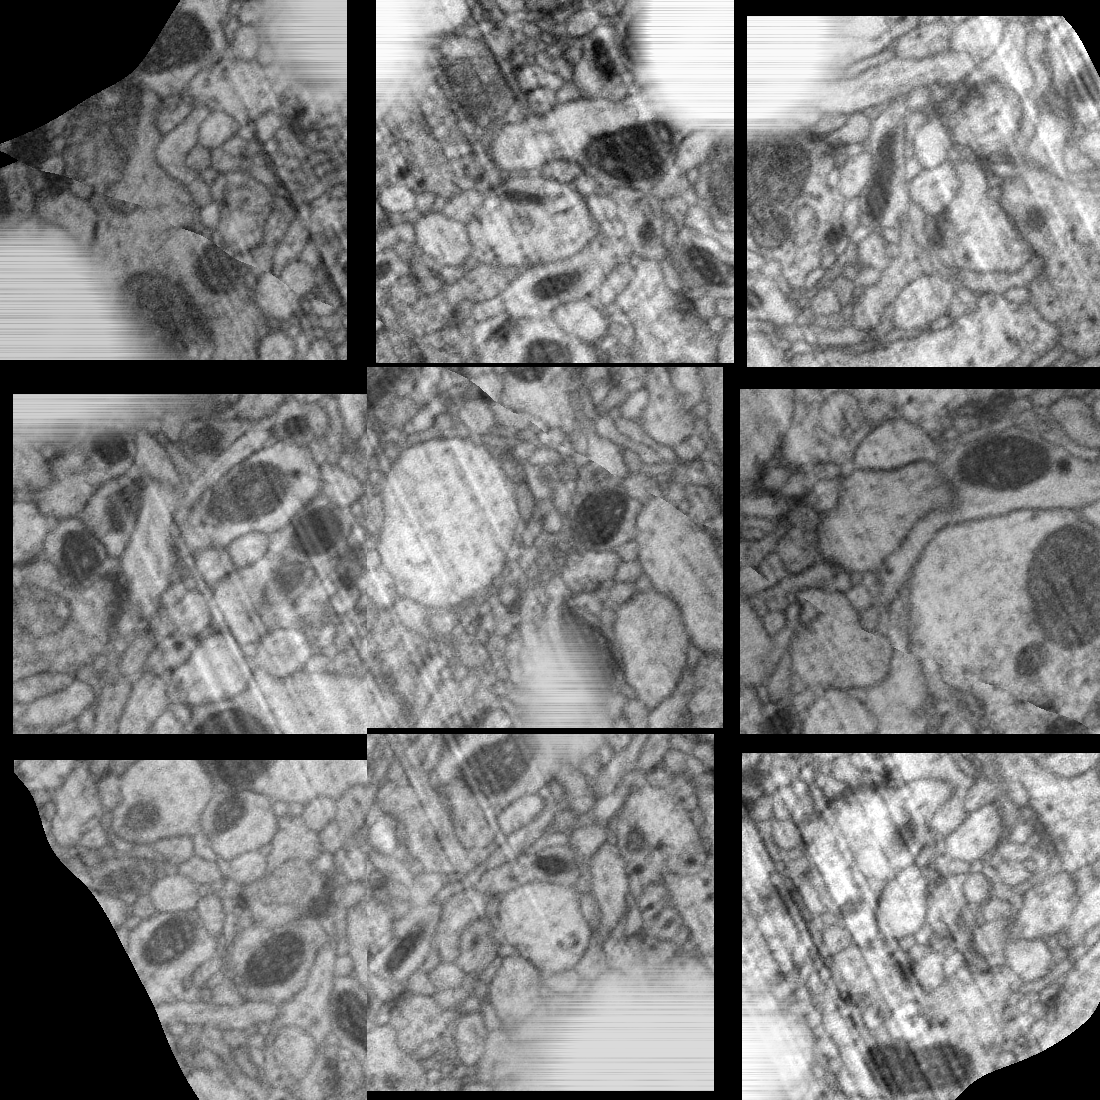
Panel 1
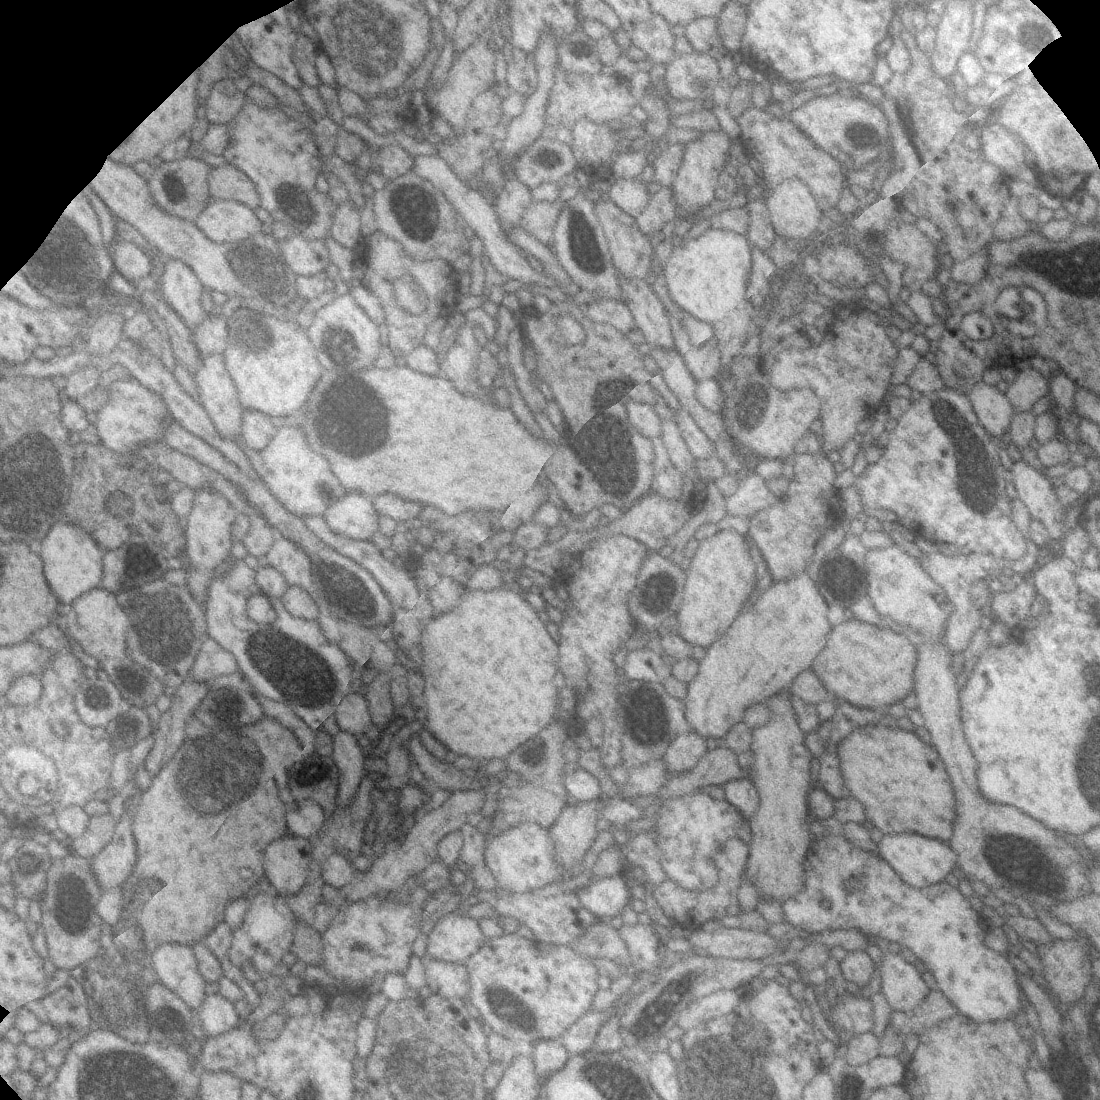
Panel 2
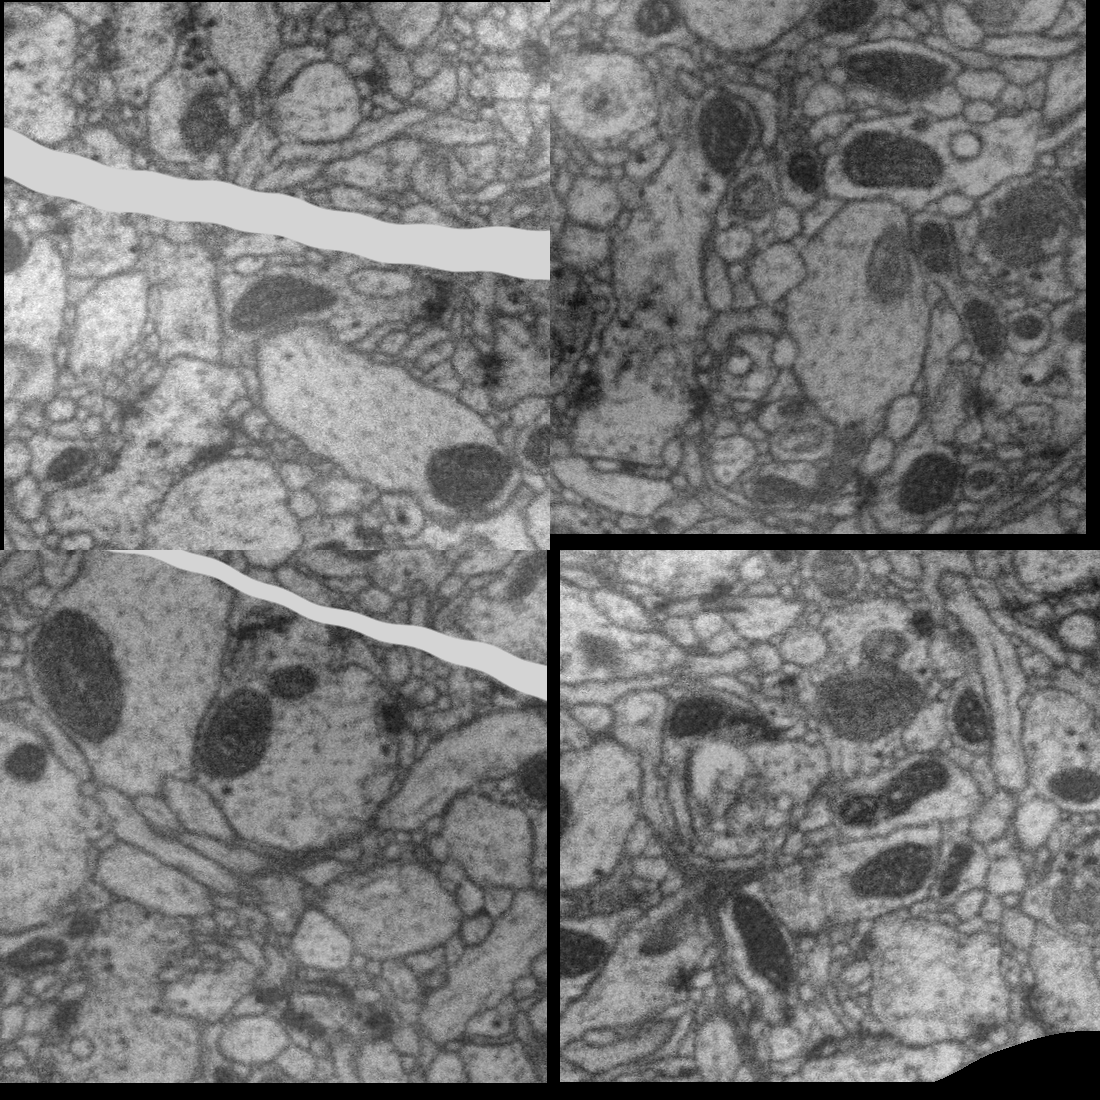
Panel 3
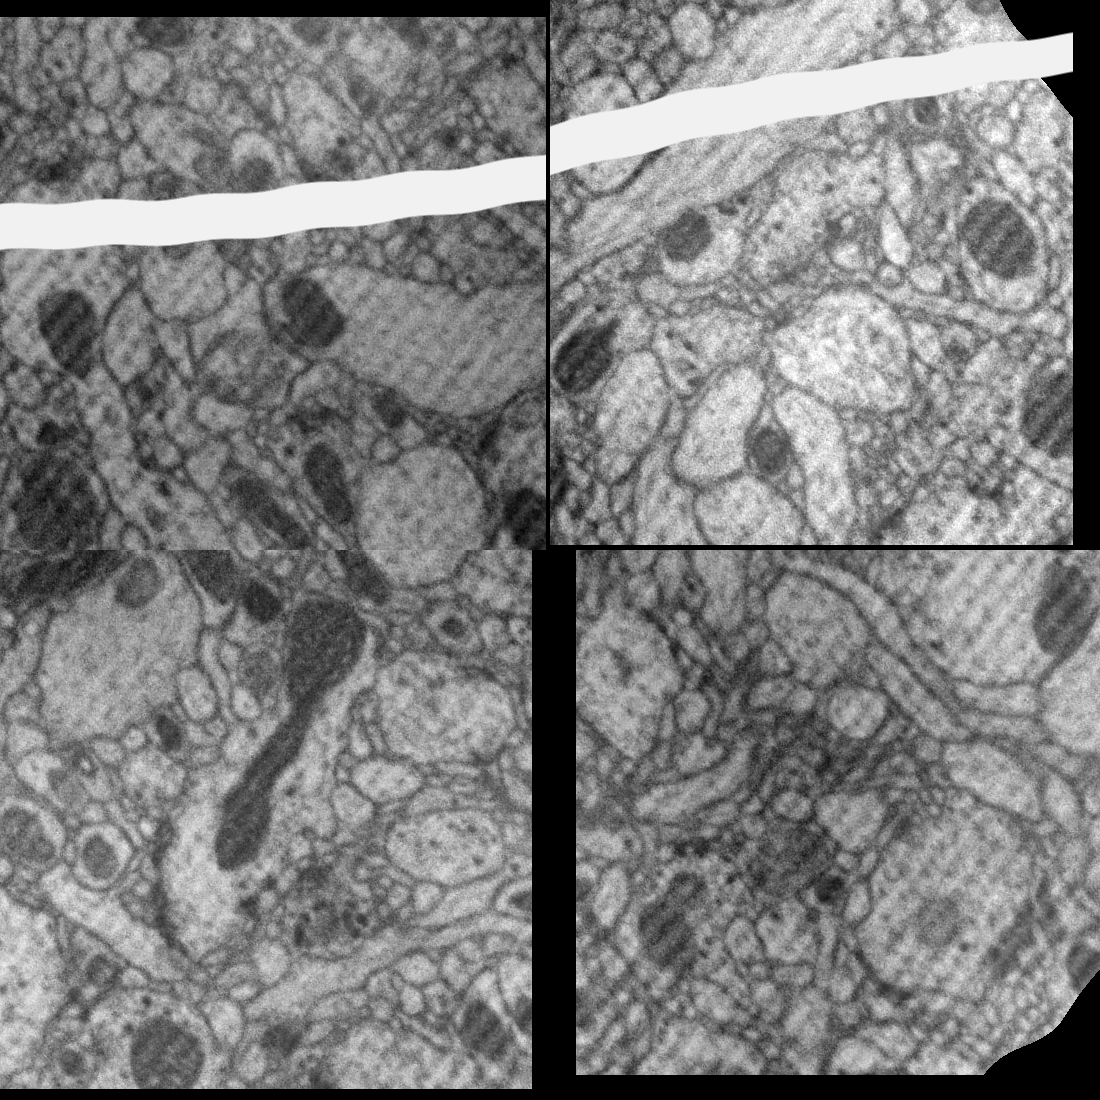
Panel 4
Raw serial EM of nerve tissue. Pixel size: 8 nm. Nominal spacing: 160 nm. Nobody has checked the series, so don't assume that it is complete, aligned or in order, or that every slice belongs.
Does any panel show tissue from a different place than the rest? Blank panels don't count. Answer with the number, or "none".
none

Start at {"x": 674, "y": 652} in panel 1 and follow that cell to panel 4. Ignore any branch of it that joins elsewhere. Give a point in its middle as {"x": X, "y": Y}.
{"x": 632, "y": 402}

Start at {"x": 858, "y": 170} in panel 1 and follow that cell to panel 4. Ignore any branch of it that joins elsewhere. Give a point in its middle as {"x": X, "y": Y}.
{"x": 741, "y": 944}

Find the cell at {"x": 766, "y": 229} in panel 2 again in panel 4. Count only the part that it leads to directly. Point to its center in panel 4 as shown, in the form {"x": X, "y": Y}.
{"x": 658, "y": 36}

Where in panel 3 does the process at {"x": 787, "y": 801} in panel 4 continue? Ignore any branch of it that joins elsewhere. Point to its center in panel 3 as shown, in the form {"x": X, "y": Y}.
{"x": 300, "y": 1063}

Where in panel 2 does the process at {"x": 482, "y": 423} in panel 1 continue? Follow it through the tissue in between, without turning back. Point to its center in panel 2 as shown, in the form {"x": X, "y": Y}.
{"x": 396, "y": 864}

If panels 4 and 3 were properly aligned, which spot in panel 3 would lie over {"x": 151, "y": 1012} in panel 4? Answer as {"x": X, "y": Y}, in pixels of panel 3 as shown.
{"x": 593, "y": 529}

